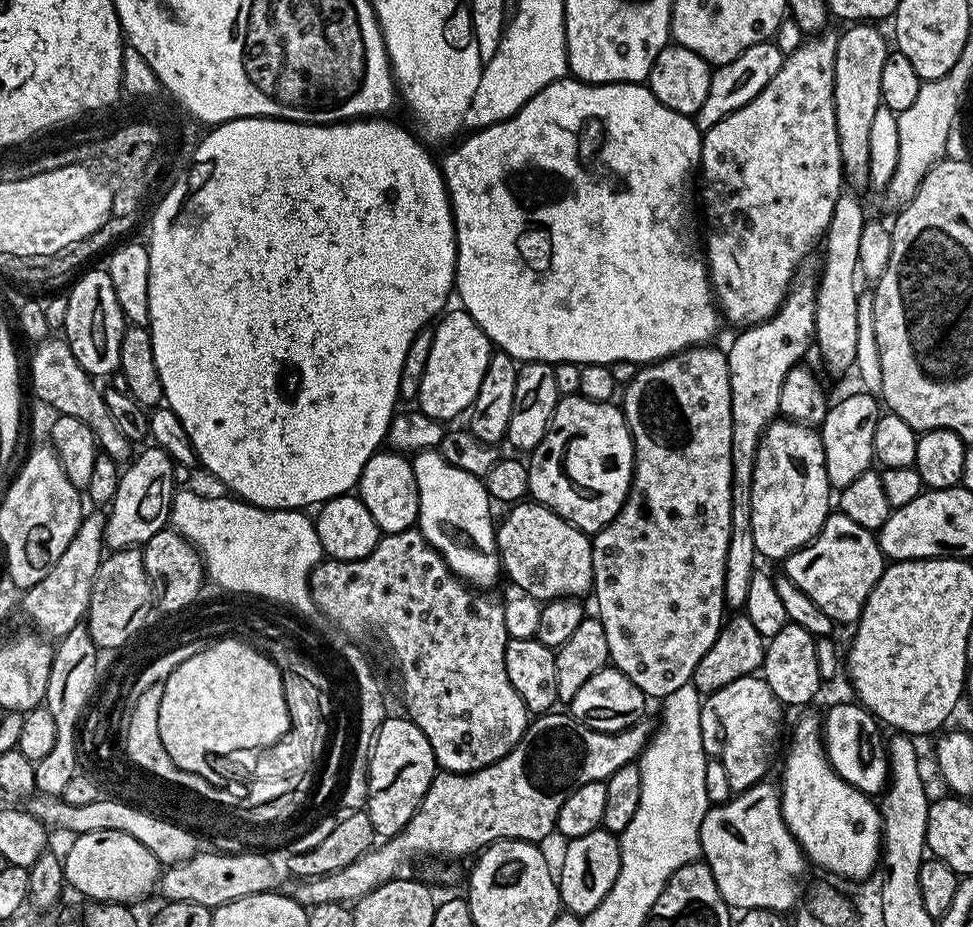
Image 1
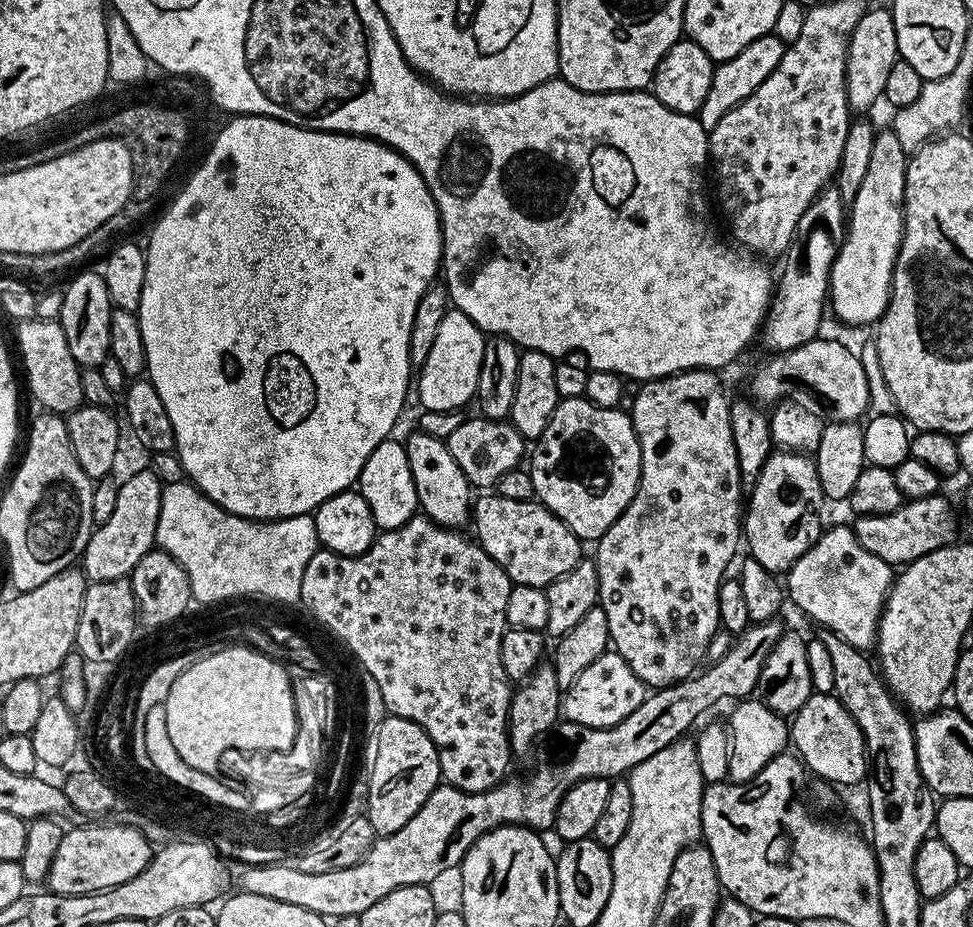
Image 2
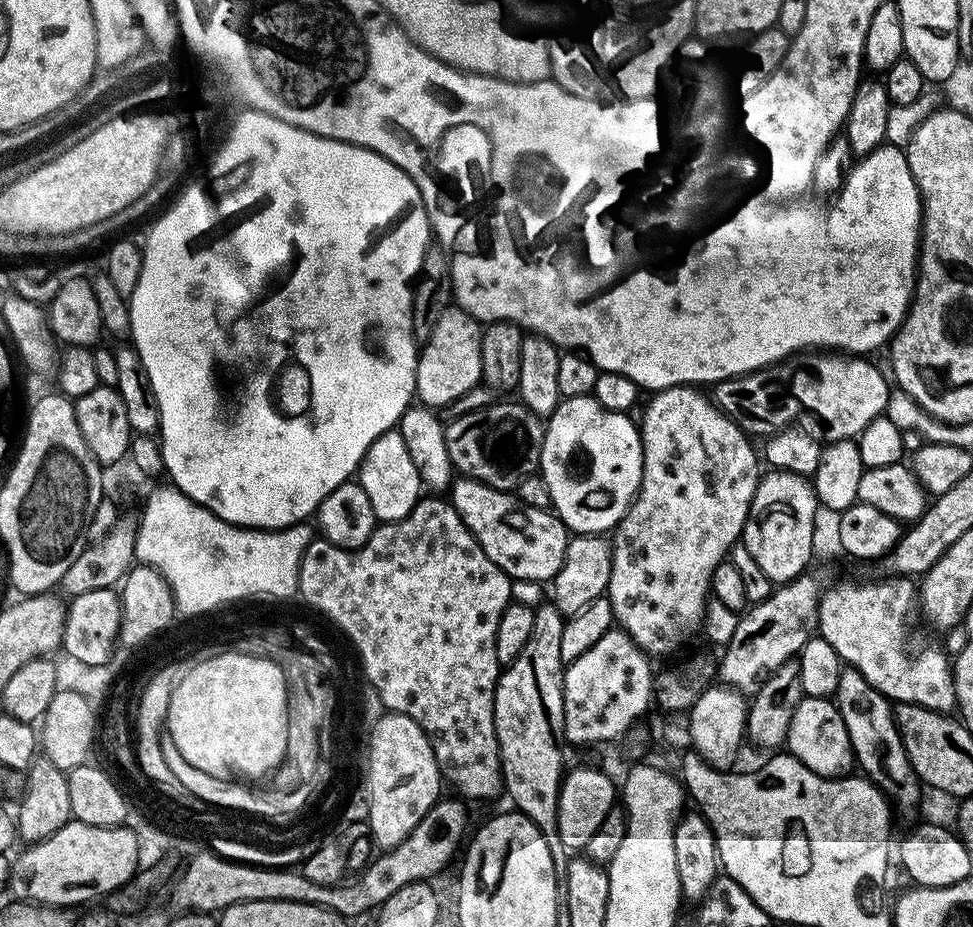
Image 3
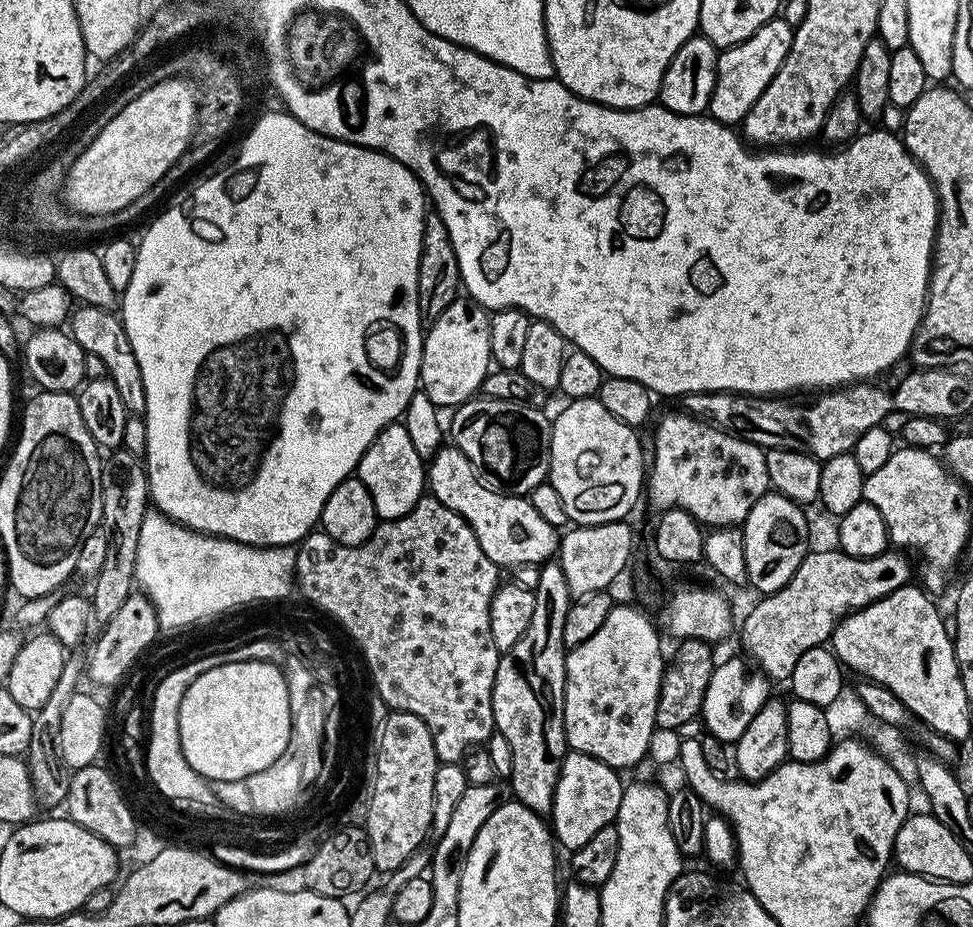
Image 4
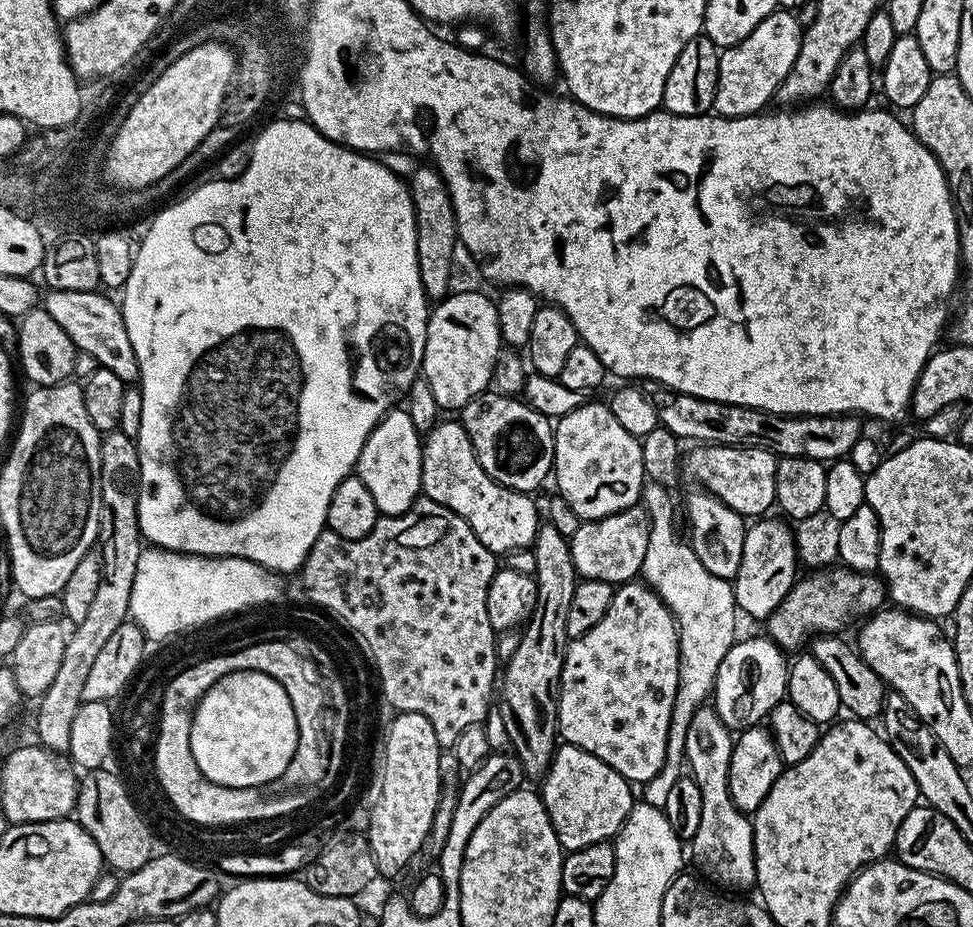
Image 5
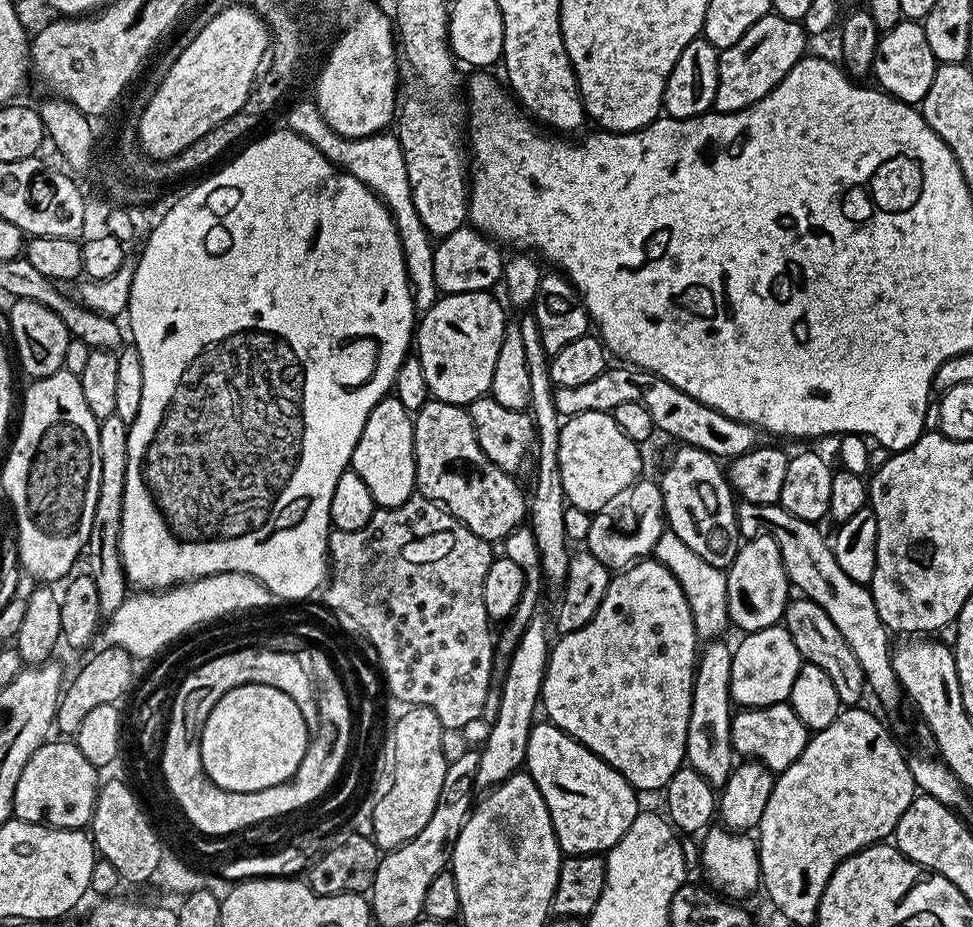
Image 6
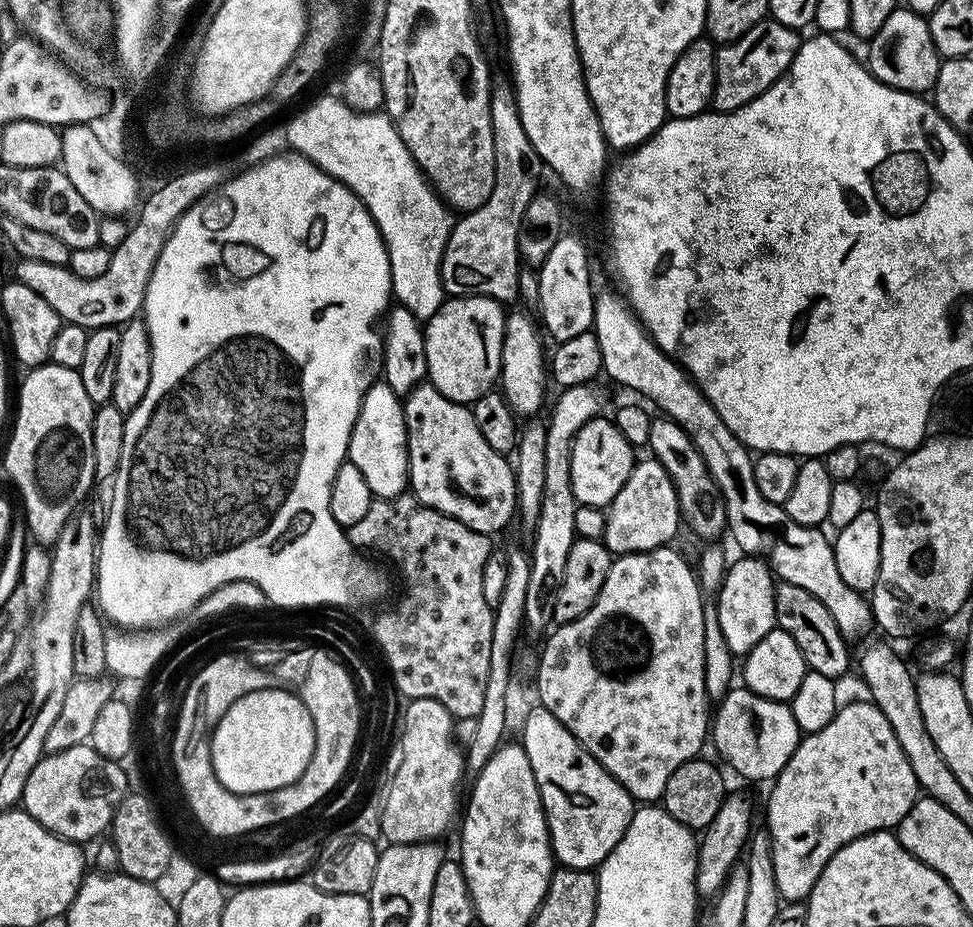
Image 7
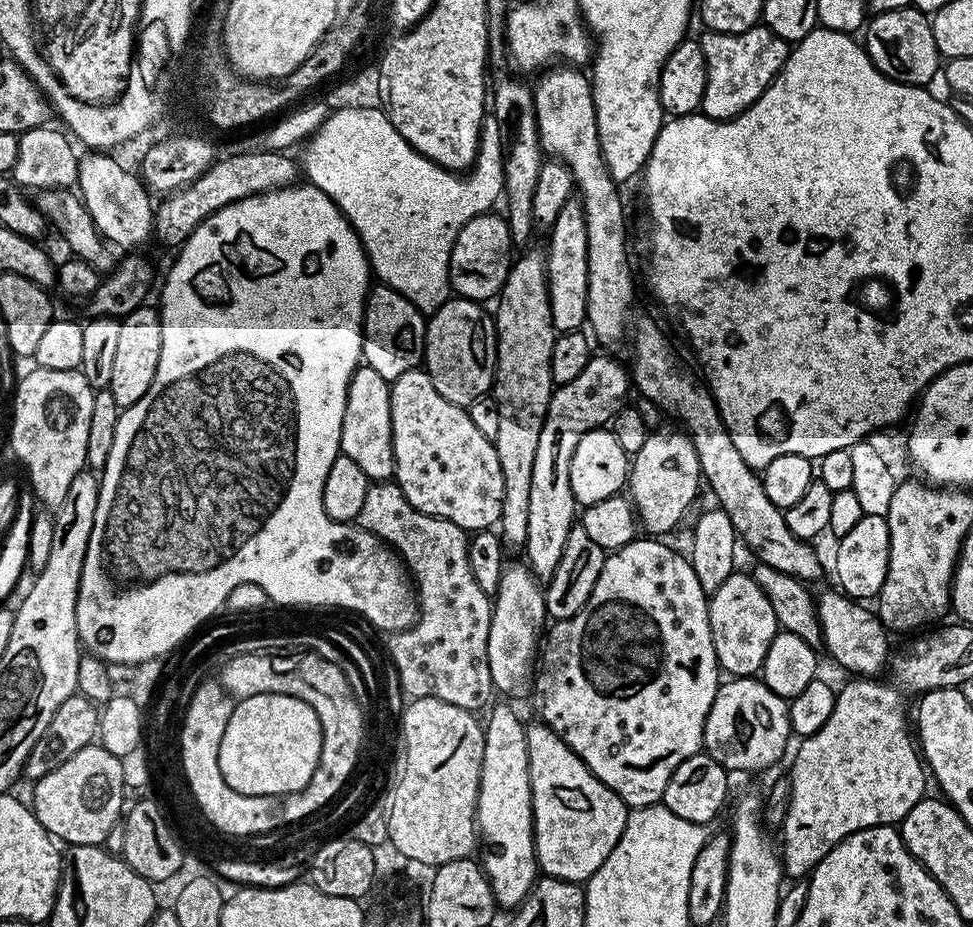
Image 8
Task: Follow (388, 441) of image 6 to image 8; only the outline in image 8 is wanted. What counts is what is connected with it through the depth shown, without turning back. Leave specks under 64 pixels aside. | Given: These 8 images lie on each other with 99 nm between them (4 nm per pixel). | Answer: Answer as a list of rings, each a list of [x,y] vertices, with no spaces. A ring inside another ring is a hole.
[[[361,366],[357,368],[356,373],[350,378],[350,386],[346,394],[346,414],[342,414],[342,434],[340,435],[340,450],[343,455],[354,458],[354,462],[358,462],[362,474],[366,474],[369,481],[372,482],[388,482],[393,479],[396,463],[394,462],[394,446],[392,445],[392,419],[390,418],[390,382],[386,378],[382,378],[382,374],[378,374],[378,370]]]

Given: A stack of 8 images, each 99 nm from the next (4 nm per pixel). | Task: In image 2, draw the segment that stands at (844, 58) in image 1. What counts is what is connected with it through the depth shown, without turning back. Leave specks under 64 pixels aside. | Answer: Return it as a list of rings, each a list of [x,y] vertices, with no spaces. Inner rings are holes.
[[[869,7],[858,18],[858,26],[854,26],[854,34],[850,38],[850,46],[846,54],[846,94],[848,106],[853,113],[864,114],[867,108],[872,108],[886,90],[886,77],[894,62],[899,57],[898,38],[894,34],[894,18],[887,7]]]

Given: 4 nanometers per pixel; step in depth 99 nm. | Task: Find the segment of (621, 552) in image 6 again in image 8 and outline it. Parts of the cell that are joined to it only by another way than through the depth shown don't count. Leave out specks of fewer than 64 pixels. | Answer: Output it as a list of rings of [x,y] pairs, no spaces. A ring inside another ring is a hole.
[[[653,431],[646,438],[642,450],[638,450],[630,460],[628,470],[627,495],[632,501],[632,507],[636,509],[636,519],[639,527],[644,528],[649,537],[660,538],[671,528],[680,524],[680,519],[688,512],[688,507],[696,500],[696,495],[702,489],[702,477],[700,475],[700,463],[698,462],[698,450],[692,445],[692,439],[683,431],[656,432]]]

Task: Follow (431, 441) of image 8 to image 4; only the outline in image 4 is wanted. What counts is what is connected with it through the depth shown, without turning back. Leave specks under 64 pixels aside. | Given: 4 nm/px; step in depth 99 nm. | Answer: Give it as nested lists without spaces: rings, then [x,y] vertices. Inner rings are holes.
[[[441,446],[426,468],[426,484],[431,495],[467,522],[474,530],[486,558],[501,569],[515,570],[527,564],[549,563],[558,552],[558,529],[541,518],[538,510],[522,496],[496,492],[481,480],[462,450]]]

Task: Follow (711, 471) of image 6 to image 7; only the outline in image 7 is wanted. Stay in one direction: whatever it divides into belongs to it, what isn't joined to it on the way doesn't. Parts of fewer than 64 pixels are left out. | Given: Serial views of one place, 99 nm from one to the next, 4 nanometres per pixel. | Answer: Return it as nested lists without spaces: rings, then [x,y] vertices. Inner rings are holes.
[[[657,415],[650,422],[650,438],[646,448],[647,451],[652,451],[649,453],[664,467],[666,474],[670,474],[674,482],[674,490],[678,494],[680,514],[686,528],[689,528],[694,535],[708,540],[704,542],[715,541],[712,539],[719,532],[723,533],[728,523],[724,500],[720,497],[720,491],[710,470],[706,470],[706,462],[702,454],[698,454],[686,430],[675,424],[673,420],[669,420],[667,416]]]

